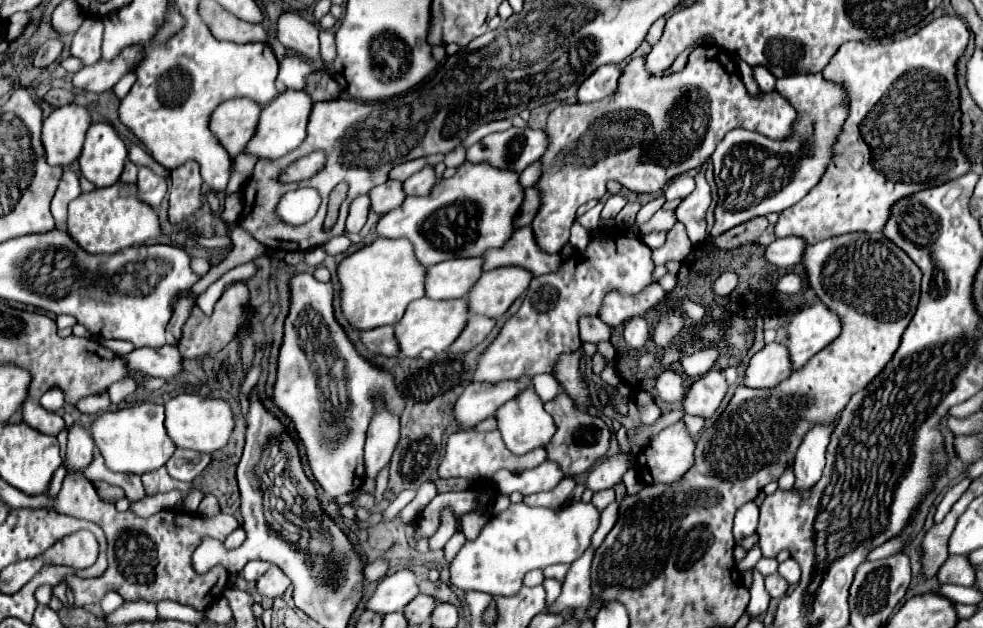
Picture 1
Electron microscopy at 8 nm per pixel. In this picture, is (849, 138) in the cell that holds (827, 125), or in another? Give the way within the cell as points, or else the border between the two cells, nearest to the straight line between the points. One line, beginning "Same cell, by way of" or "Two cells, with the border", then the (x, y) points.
Two cells, with the border (825, 170), (832, 157), (833, 145), (836, 143), (842, 129), (842, 124), (844, 124), (845, 117), (848, 115), (848, 95), (845, 95), (844, 90)

